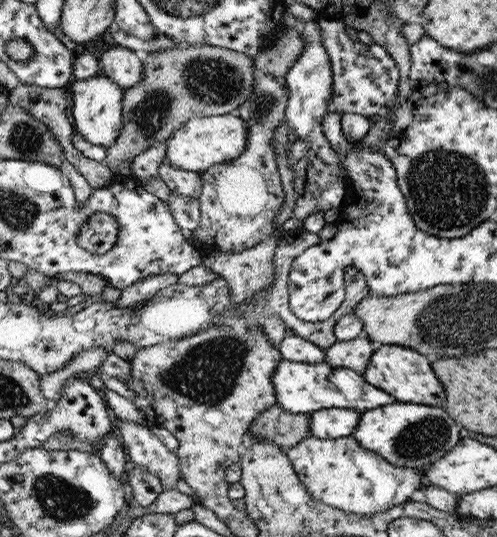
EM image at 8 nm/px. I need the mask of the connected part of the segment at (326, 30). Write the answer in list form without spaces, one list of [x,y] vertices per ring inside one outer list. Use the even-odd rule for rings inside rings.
[[[319,19],[318,23],[321,28],[321,40],[332,66],[334,93],[328,110],[339,115],[360,114],[370,119],[377,117],[398,94],[400,68],[395,59],[380,44],[353,41],[346,31],[344,22]]]

